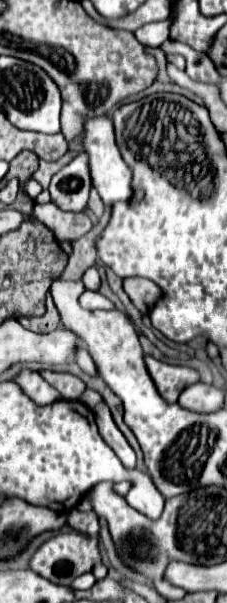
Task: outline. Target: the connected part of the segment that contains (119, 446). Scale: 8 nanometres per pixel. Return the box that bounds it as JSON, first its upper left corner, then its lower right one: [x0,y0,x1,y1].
[95,403,137,469]

